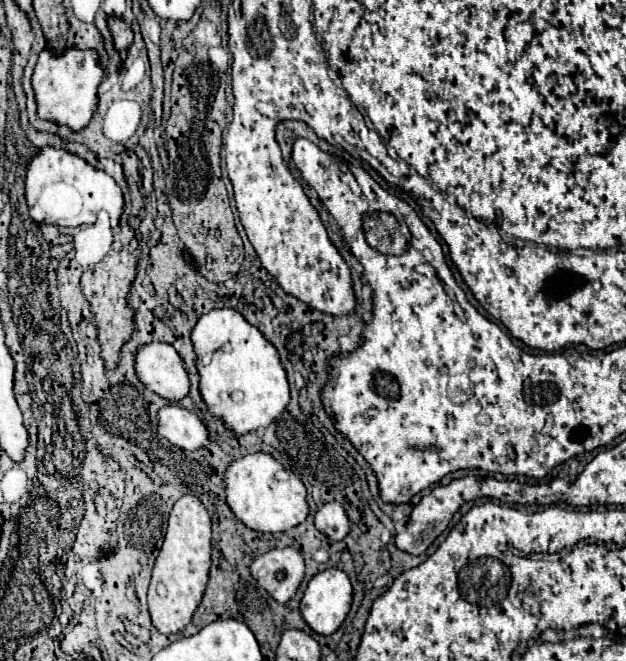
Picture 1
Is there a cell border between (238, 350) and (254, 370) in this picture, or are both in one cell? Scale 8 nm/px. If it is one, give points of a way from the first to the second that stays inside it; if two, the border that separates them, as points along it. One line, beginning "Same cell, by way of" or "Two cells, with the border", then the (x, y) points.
Same cell, by way of (243, 362)

